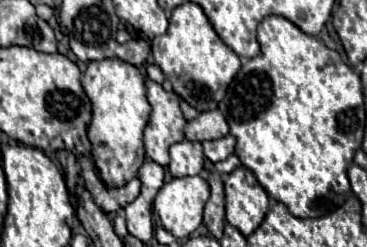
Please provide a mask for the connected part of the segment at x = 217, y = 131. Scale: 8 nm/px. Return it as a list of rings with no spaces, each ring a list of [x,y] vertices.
[[[210,109],[200,113],[196,119],[186,125],[186,139],[190,141],[206,141],[220,139],[228,135],[228,123],[218,109]]]

